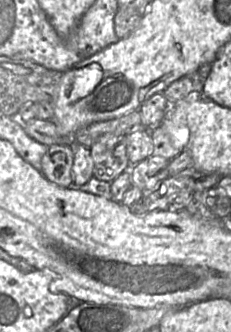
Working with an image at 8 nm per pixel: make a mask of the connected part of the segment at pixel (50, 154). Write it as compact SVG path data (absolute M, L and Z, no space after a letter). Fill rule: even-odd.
M75 142L72 146L53 144L48 146L41 160L41 173L60 187L71 187L73 184L72 165Z

